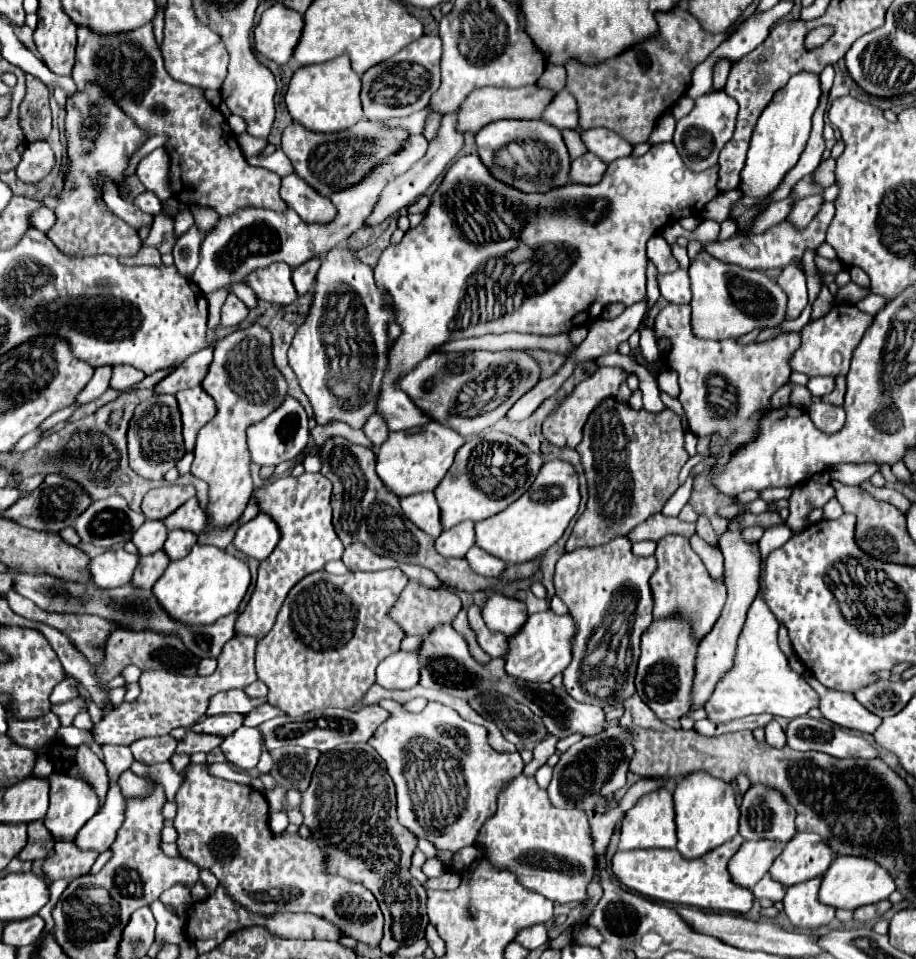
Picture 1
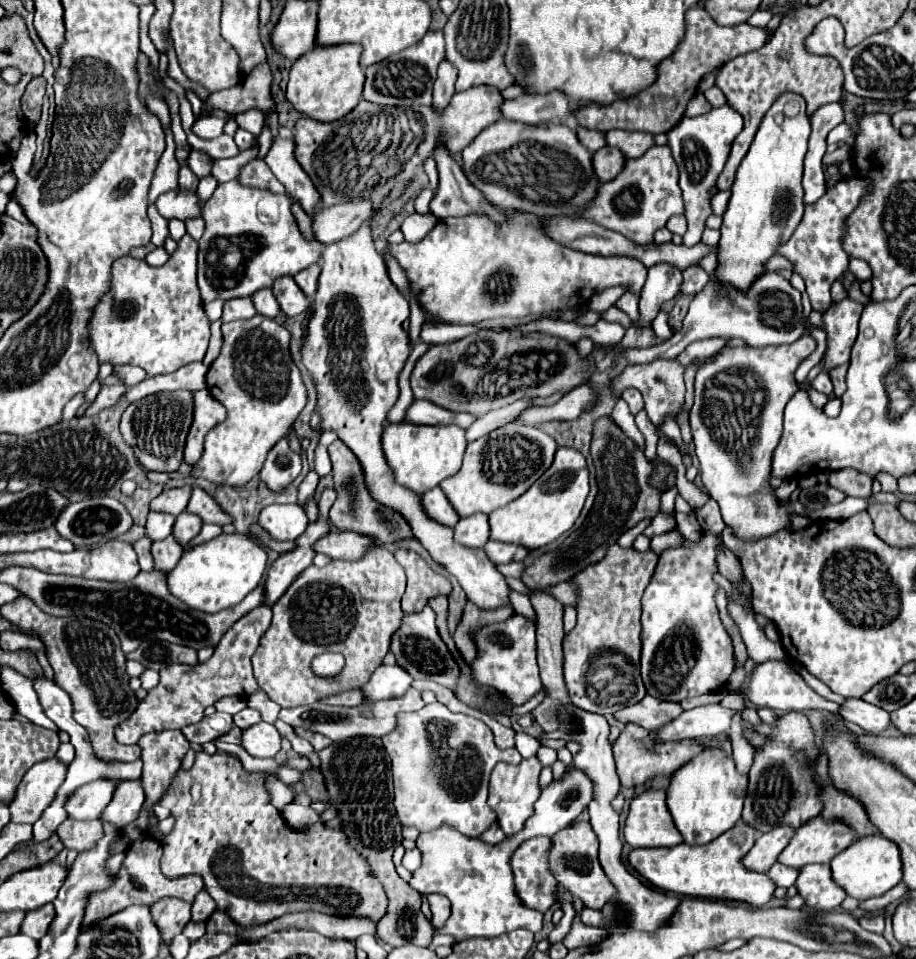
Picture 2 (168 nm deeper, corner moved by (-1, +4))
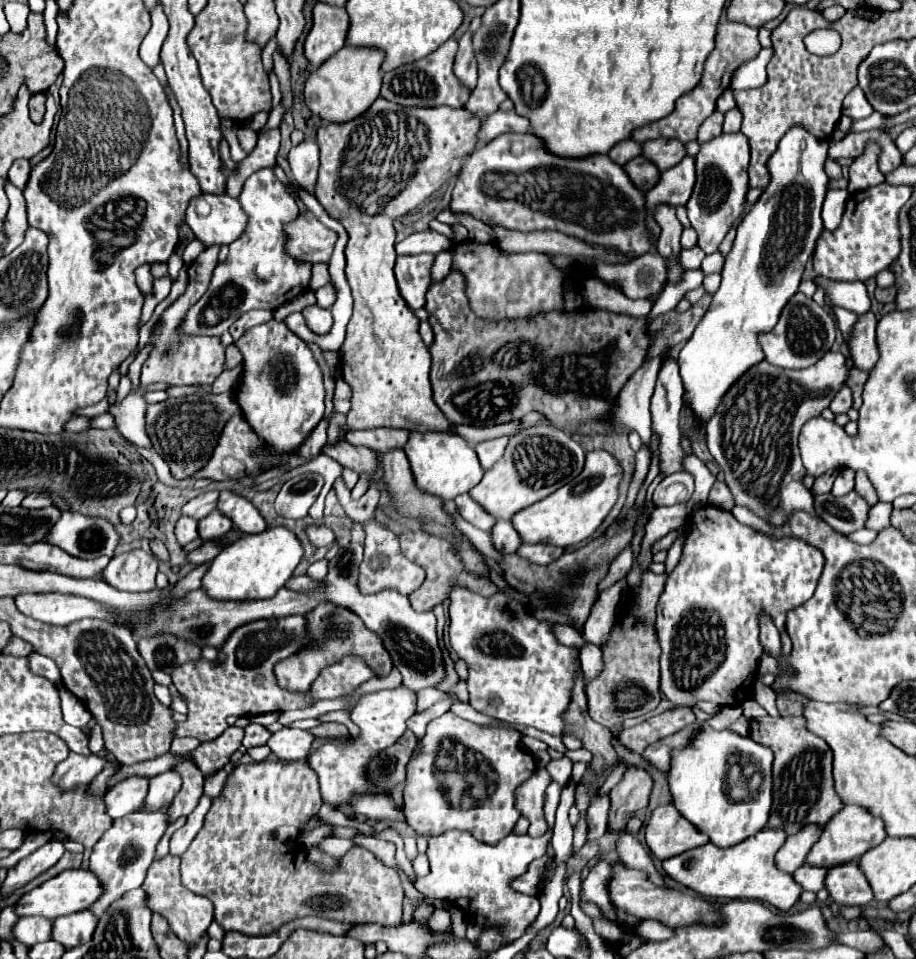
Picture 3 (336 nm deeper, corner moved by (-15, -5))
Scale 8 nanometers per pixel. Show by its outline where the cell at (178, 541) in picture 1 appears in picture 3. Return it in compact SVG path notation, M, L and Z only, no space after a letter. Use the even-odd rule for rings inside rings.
M213 511L213 513L209 513L207 517L203 517L199 521L199 537L205 539L205 541L223 537L231 529L233 529L233 521L229 517L225 517L223 513L219 513L219 511Z

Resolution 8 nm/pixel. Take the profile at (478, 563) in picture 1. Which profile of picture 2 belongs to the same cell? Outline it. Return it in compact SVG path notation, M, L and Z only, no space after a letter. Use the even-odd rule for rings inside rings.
M489 540L483 546L483 550L493 564L507 564L507 562L515 562L515 560L525 560L525 556L529 554L527 548L521 548L515 544L501 544L501 542L493 542L493 540Z

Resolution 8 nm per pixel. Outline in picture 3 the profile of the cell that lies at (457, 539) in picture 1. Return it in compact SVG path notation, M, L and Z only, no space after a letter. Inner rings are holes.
M497 521L495 527L491 529L491 539L493 539L493 547L503 553L515 553L521 545L519 533L511 525L511 521Z

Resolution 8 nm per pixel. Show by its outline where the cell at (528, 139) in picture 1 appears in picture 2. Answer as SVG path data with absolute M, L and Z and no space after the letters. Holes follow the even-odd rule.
M497 120L485 128L465 150L463 150L463 172L469 182L483 192L483 196L503 210L523 210L539 216L573 216L589 200L593 200L597 186L601 184L591 168L591 152L583 148L577 140L575 130L565 124L517 124L513 120Z

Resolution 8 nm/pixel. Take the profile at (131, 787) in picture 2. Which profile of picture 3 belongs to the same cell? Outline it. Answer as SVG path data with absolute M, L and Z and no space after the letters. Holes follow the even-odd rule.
M165 771L161 775L151 777L149 793L147 793L147 799L145 799L145 809L155 811L155 809L171 803L175 793L179 793L181 783L183 781L179 779L179 773L175 773L175 771Z

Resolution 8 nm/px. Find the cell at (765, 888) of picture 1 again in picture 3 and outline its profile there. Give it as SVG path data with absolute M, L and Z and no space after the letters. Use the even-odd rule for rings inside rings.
M801 865L795 873L793 873L795 881L799 885L803 885L805 891L821 891L825 887L825 877L827 877L827 869L823 867L813 867L813 865Z

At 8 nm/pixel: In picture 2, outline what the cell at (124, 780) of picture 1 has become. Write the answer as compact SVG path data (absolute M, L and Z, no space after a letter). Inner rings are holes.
M195 754L191 770L181 770L173 776L169 792L161 796L161 806L169 808L175 826L173 834L163 838L161 870L169 878L185 874L201 874L205 890L217 902L217 910L225 912L243 926L263 924L289 912L315 910L335 916L369 916L379 922L387 912L387 896L381 884L371 876L367 862L349 846L339 830L329 830L323 824L313 824L305 830L293 830L283 820L281 812L269 804L269 794L263 786L263 772L247 772L237 756L229 754Z

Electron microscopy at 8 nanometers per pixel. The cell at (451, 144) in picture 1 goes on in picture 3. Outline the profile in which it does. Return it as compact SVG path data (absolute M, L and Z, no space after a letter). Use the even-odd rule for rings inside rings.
M309 209L297 215L295 221L289 221L285 225L287 233L287 245L291 257L295 257L299 263L329 263L332 256L337 233L325 227Z

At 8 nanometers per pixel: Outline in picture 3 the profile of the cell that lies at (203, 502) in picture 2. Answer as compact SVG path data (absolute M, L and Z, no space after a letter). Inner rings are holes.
M221 491L217 509L223 515L227 515L233 521L233 525L243 533L261 533L267 529L267 523L261 517L261 513L253 507L251 501L247 501L241 495L235 495L231 491Z

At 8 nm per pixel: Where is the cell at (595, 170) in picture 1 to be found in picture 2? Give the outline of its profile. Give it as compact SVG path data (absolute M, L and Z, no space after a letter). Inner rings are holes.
M603 146L603 148L599 148L593 154L593 170L595 170L595 176L601 182L609 182L609 180L613 180L621 172L623 162L625 162L625 156L617 148Z

